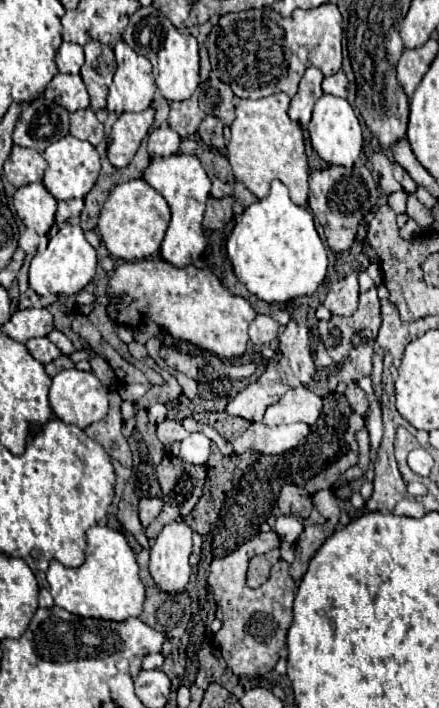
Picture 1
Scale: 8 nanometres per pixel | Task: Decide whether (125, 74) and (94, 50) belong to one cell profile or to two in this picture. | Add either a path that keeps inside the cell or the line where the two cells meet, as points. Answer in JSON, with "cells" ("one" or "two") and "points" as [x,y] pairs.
{"cells":"two","points":[[106,112],[107,98],[109,95],[109,86],[112,84],[112,77],[116,65],[116,60],[114,59],[114,52],[111,46]]}

